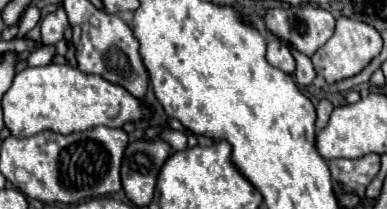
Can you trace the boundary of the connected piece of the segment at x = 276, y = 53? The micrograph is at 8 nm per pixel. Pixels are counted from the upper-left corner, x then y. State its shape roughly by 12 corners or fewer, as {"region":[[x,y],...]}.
{"region":[[274,38],[268,42],[266,60],[286,74],[296,62],[288,46]]}

